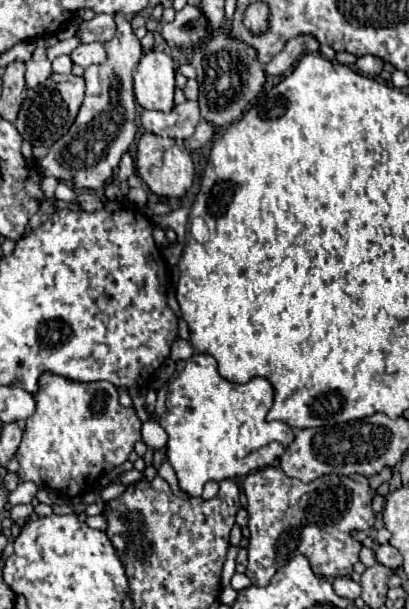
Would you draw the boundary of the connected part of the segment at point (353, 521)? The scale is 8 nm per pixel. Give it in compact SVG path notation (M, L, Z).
M263 467L253 471L243 481L249 511L249 565L245 575L254 585L265 587L279 565L285 565L293 555L305 555L311 561L313 573L327 579L349 577L355 561L359 561L361 543L351 537L355 529L371 529L375 513L371 509L373 491L369 479L355 475L323 475L311 483L287 477L281 467Z

